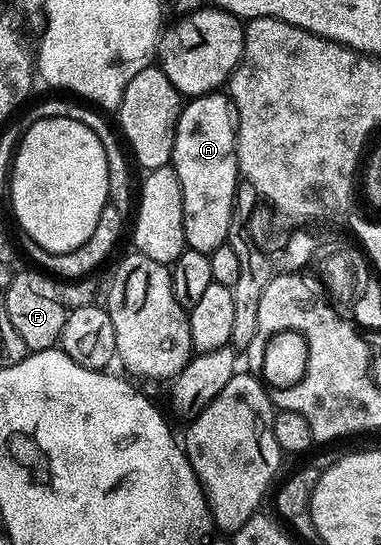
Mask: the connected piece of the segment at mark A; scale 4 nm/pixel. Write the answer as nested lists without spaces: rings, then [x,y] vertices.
[[[210,93],[190,98],[182,106],[179,125],[175,133],[175,149],[171,166],[179,177],[183,193],[183,229],[190,251],[210,252],[226,246],[233,223],[233,202],[237,199],[239,168],[237,166],[237,128],[231,100],[225,93]]]

